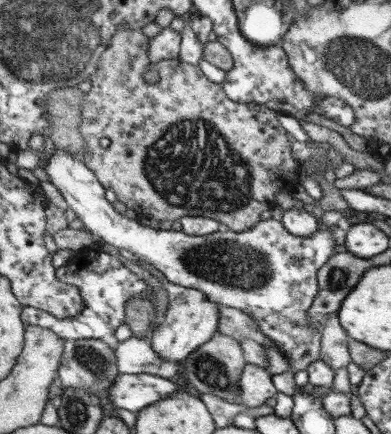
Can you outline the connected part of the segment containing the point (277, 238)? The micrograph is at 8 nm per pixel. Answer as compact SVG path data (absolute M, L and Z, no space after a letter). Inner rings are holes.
M55 146L54 153L44 158L43 168L68 203L69 211L83 221L94 237L128 250L162 272L172 283L203 290L213 302L250 314L289 360L291 370L273 376L273 380L280 392L294 396L298 386L293 374L307 371L308 366L321 359L323 328L312 327L309 311L320 293L317 274L335 254L335 238L329 229L303 238L291 234L282 221L272 218L262 220L245 232L224 228L205 236L150 228L113 208L105 198L106 188L96 171L83 158Z

